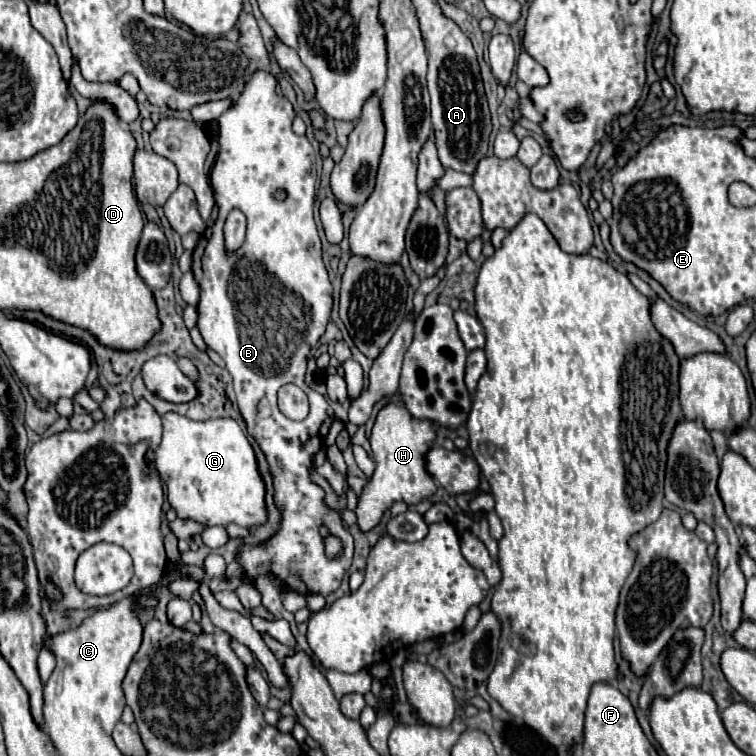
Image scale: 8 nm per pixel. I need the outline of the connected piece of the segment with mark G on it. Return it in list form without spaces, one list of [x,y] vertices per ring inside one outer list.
[[[178,413],[164,415],[164,435],[156,449],[148,449],[146,463],[156,469],[160,479],[166,483],[166,497],[180,519],[192,519],[200,525],[222,525],[238,523],[240,527],[252,527],[266,521],[264,507],[264,483],[258,473],[256,457],[246,435],[234,419],[208,419],[192,421]]]

